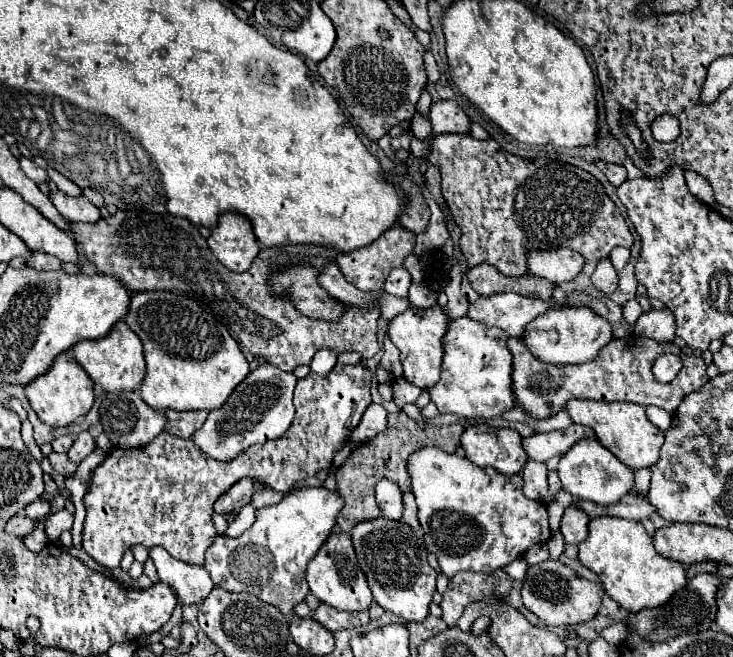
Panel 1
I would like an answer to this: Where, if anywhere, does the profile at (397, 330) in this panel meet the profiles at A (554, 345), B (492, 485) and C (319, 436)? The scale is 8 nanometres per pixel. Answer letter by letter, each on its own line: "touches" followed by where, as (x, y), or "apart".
A: apart
B: apart
C: apart

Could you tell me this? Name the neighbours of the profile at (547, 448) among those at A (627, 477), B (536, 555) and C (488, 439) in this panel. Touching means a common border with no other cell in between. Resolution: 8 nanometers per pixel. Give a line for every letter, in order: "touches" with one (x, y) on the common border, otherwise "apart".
A: touches (576, 442)
B: apart
C: touches (523, 448)

